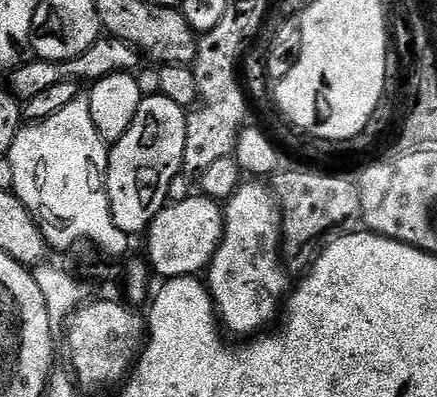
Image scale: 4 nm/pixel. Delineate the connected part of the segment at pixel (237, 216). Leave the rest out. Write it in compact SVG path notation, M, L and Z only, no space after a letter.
M244 181L223 204L223 209L224 236L206 268L206 286L212 295L213 303L216 304L216 314L222 320L223 330L240 335L236 337L252 337L277 322L282 304L290 291L290 275L282 262L280 252L280 204L267 182Z

